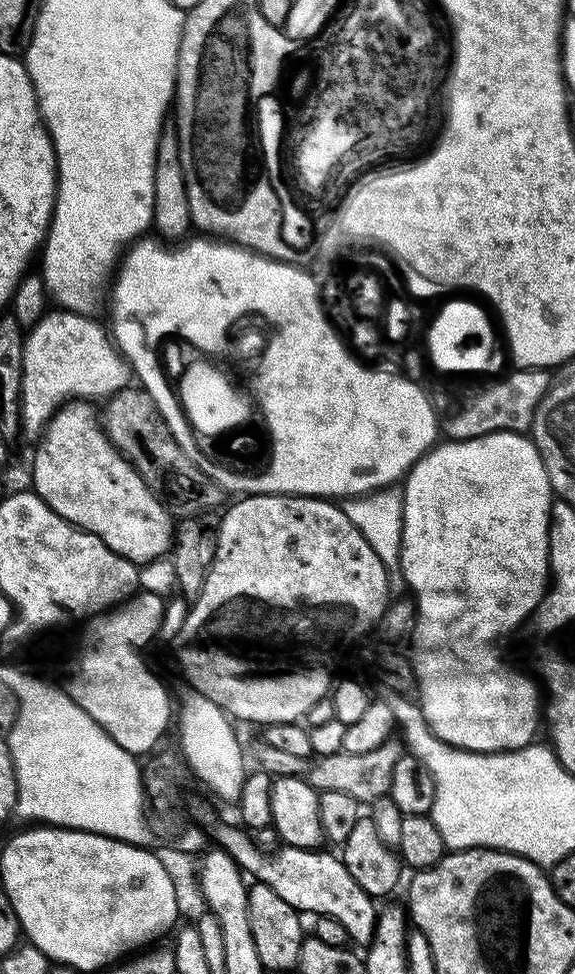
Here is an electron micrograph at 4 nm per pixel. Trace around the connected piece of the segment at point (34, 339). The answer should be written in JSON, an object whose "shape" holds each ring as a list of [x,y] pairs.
{"shape":[[[63,310],[49,311],[25,335],[24,353],[22,354],[22,378],[20,379],[20,423],[23,431],[28,431],[33,438],[43,433],[48,420],[70,400],[91,401],[92,396],[107,398],[123,388],[129,387],[130,369],[109,333],[95,324],[91,315],[80,315]]]}

